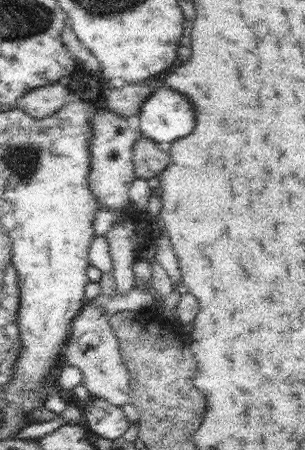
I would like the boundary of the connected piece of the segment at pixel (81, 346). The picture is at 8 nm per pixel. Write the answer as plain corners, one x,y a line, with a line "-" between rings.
134,288
127,295
100,294
88,301
82,313
74,320
73,333
65,346
63,356
67,365
83,370
84,384
94,396
106,398
111,404
125,406
132,402
132,374
122,354
122,344
112,326
112,318
123,311
153,311
157,300
145,288

